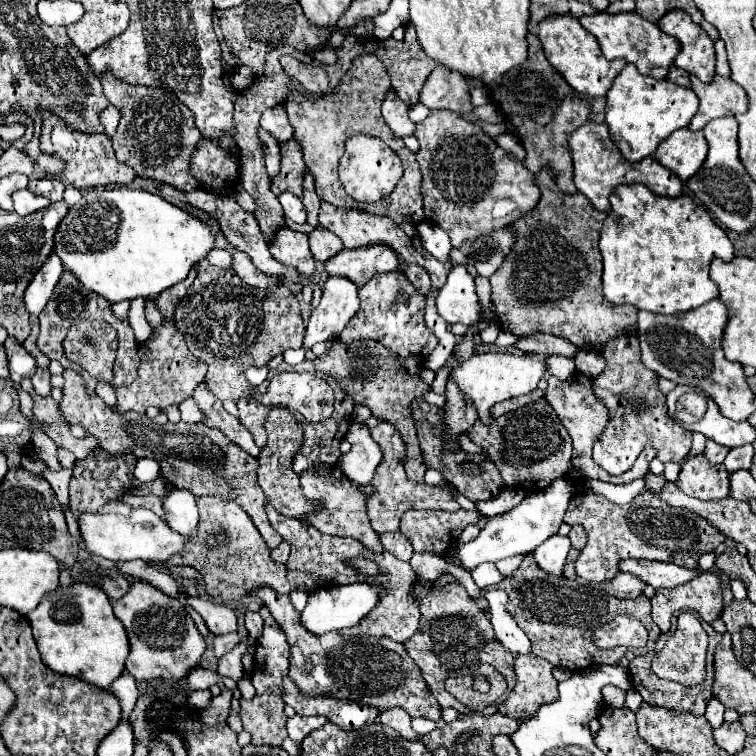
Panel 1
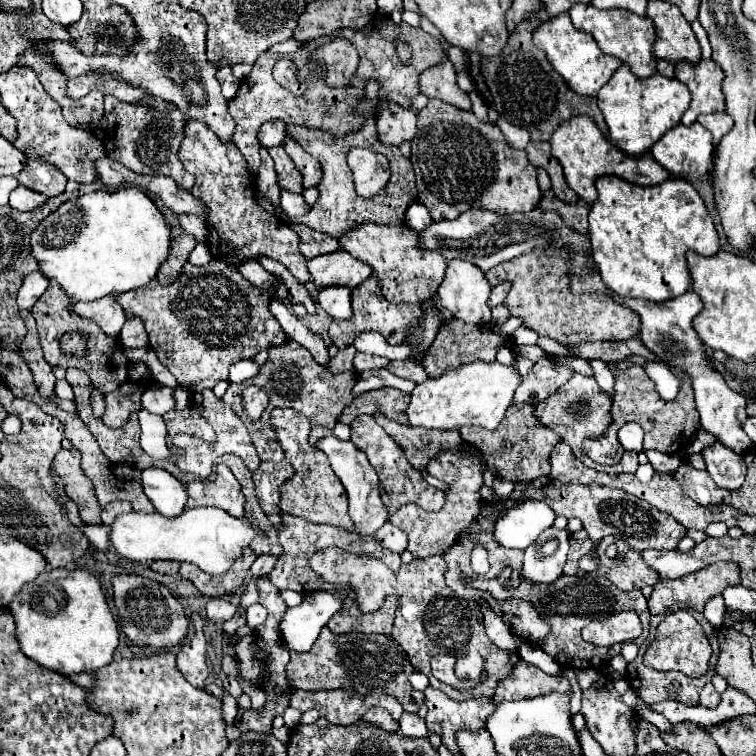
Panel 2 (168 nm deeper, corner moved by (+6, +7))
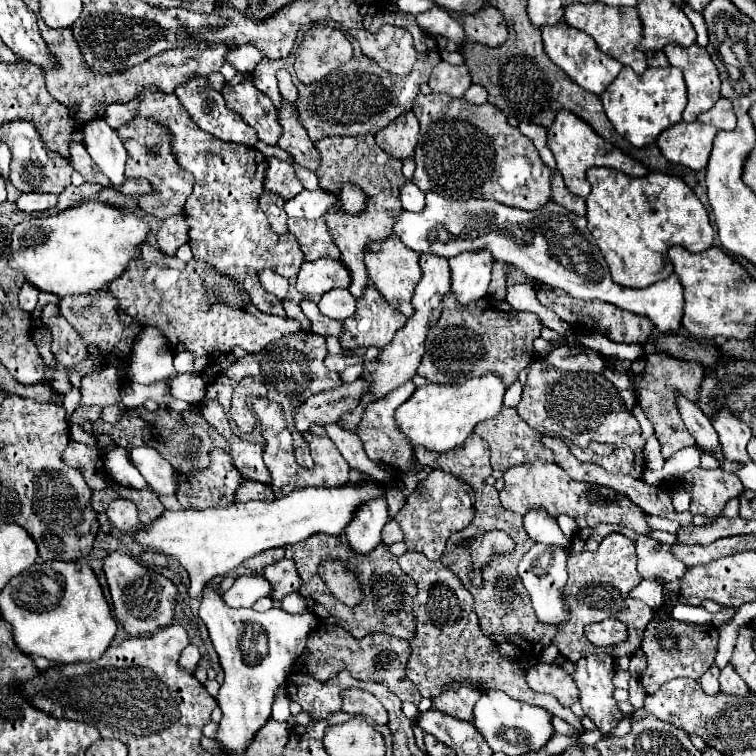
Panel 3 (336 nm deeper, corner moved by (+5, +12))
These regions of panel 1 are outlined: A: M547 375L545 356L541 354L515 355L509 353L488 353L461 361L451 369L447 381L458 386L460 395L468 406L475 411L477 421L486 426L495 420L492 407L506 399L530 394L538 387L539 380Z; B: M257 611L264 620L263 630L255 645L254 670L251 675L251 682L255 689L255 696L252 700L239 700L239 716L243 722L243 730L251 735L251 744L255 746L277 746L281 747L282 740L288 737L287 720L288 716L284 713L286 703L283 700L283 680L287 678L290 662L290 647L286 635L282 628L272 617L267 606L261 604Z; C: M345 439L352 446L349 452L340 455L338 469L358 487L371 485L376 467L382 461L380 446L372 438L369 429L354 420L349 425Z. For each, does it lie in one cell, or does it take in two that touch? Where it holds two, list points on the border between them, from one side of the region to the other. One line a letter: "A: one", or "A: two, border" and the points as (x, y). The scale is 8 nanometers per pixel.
A: one
B: one
C: one

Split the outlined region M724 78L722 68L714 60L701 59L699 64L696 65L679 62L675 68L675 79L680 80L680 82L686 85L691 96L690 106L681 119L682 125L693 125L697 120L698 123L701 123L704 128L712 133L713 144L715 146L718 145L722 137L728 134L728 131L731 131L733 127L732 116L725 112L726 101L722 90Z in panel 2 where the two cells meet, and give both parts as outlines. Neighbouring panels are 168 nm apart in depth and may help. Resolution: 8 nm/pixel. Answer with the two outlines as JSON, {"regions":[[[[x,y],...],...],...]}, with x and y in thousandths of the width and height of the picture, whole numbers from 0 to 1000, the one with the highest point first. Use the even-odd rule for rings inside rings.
{"regions":[[[[927,78],[921,86],[894,85],[893,104],[907,112],[914,127],[913,140],[901,157],[902,165],[917,165],[930,151],[959,148],[958,103],[955,90],[944,79]]],[[[960,148],[935,149],[922,156],[923,163],[937,171],[943,180],[943,190],[946,193],[955,185],[963,173],[970,168],[968,153]]]]}

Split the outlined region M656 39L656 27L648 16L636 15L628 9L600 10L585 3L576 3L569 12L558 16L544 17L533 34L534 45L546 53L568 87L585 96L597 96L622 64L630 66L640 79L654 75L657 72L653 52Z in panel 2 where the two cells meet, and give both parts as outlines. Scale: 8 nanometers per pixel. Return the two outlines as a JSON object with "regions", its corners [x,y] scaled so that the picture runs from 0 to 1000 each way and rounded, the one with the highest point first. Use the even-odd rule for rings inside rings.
{"regions":[[[[774,4],[757,7],[753,20],[757,32],[775,45],[780,44],[799,71],[817,77],[833,87],[841,102],[856,104],[869,95],[869,77],[864,69],[869,44],[865,29],[857,21],[841,20],[831,12],[794,13]]],[[[753,16],[739,17],[733,22],[720,22],[706,41],[705,56],[712,65],[722,70],[722,77],[733,93],[765,126],[790,127],[791,120],[804,110],[812,95],[824,85],[817,77],[799,71],[780,44],[775,45],[774,41],[761,36]]]]}

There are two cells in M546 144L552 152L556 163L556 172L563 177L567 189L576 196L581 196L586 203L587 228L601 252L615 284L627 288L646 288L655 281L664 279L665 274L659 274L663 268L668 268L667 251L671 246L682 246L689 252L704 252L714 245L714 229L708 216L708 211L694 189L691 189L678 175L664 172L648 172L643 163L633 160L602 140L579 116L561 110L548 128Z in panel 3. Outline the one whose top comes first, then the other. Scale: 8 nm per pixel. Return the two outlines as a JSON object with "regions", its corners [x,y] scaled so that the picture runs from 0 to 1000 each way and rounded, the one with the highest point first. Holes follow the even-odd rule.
{"regions":[[[[742,146],[734,152],[731,165],[724,173],[722,190],[734,210],[735,228],[745,234],[750,250],[762,259],[775,262],[779,258],[782,246],[776,239],[775,228],[782,221],[811,222],[811,225],[820,225],[835,234],[857,230],[856,221],[851,220],[851,216],[837,212],[833,206],[824,204],[819,196],[796,185],[776,161],[751,146]]],[[[782,221],[775,228],[782,253],[775,259],[776,302],[795,333],[813,376],[829,381],[854,381],[866,372],[878,369],[880,362],[872,362],[877,354],[884,354],[882,332],[888,325],[902,325],[911,333],[931,333],[944,324],[944,303],[937,286],[937,279],[918,250],[914,250],[897,231],[878,228],[857,228],[848,234],[835,234],[820,225],[802,221]]]]}

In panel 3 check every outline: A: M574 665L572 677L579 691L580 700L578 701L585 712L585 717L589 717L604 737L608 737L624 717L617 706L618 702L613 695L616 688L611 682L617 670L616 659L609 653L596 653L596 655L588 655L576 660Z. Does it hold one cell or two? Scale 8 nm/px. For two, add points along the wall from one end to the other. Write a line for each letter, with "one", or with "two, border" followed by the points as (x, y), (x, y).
A: one

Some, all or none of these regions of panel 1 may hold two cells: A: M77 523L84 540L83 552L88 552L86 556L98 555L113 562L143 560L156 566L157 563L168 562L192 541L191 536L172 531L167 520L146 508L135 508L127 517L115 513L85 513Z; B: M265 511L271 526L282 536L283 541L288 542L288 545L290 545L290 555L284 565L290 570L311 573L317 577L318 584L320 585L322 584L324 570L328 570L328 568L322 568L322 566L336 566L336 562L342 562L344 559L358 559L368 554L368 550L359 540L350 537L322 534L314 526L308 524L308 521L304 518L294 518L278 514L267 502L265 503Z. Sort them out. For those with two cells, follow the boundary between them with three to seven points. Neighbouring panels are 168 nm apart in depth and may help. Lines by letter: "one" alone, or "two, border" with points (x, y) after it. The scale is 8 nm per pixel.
A: one
B: one

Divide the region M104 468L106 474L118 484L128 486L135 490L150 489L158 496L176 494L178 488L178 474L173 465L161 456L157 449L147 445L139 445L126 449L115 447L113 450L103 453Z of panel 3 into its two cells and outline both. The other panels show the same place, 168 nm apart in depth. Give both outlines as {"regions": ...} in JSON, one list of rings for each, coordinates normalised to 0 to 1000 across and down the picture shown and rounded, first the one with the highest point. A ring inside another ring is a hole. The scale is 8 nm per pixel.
{"regions":[[[[184,589],[169,594],[171,608],[209,656],[233,653],[235,627],[208,594]]],[[[152,591],[149,595],[136,599],[136,608],[140,627],[156,640],[179,648],[198,647],[194,635],[171,608],[169,594]]]]}

